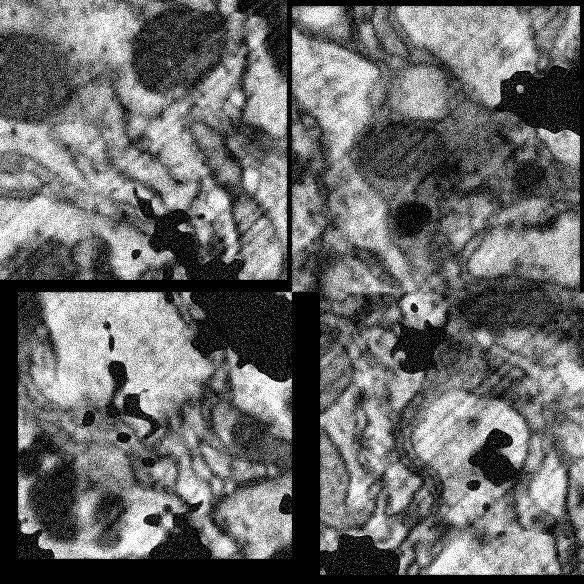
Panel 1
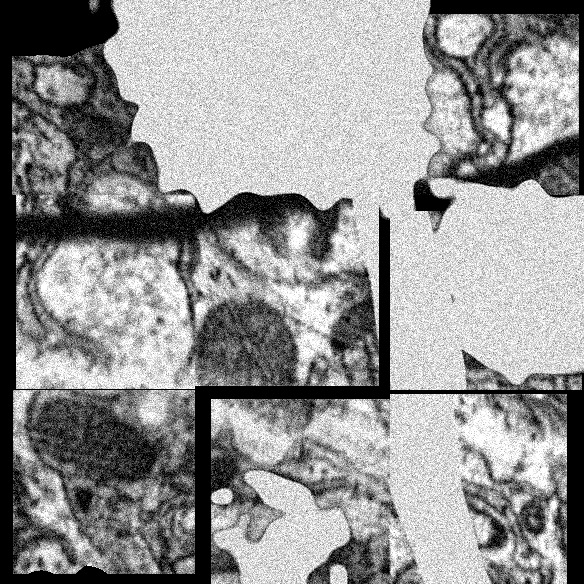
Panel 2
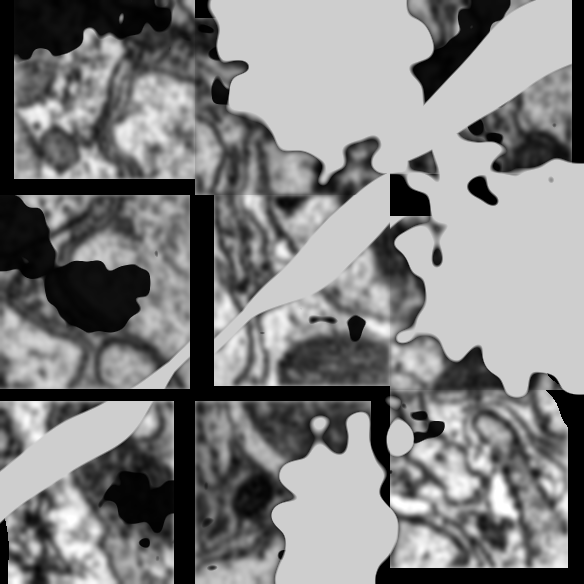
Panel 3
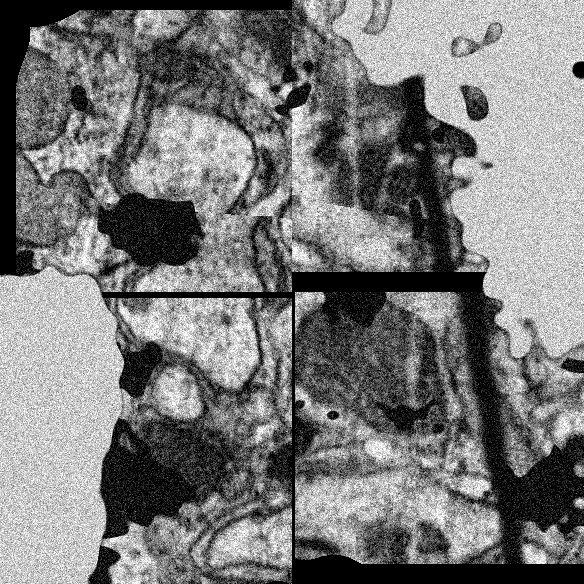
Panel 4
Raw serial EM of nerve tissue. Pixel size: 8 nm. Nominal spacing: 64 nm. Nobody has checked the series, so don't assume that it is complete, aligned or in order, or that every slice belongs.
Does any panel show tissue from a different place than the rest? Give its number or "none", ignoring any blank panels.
none

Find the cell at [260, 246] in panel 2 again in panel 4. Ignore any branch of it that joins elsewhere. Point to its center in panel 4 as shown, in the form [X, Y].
[404, 209]

